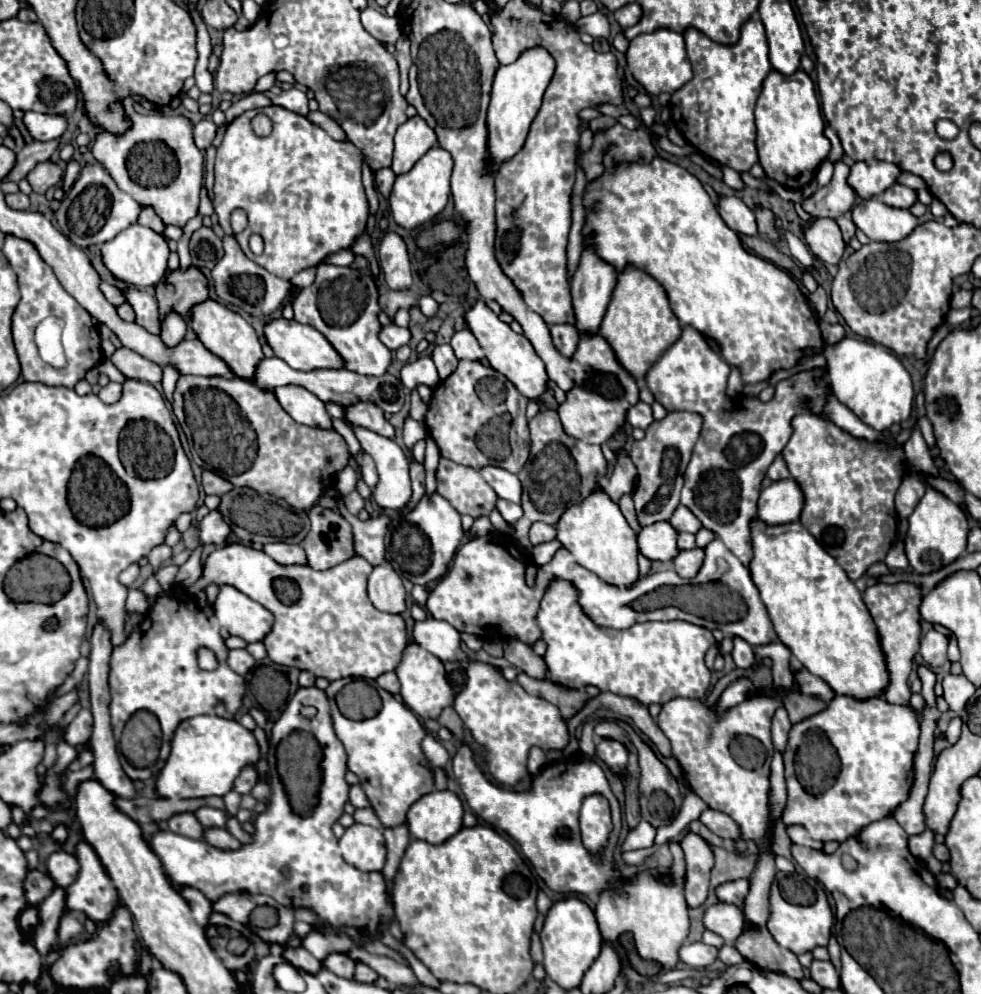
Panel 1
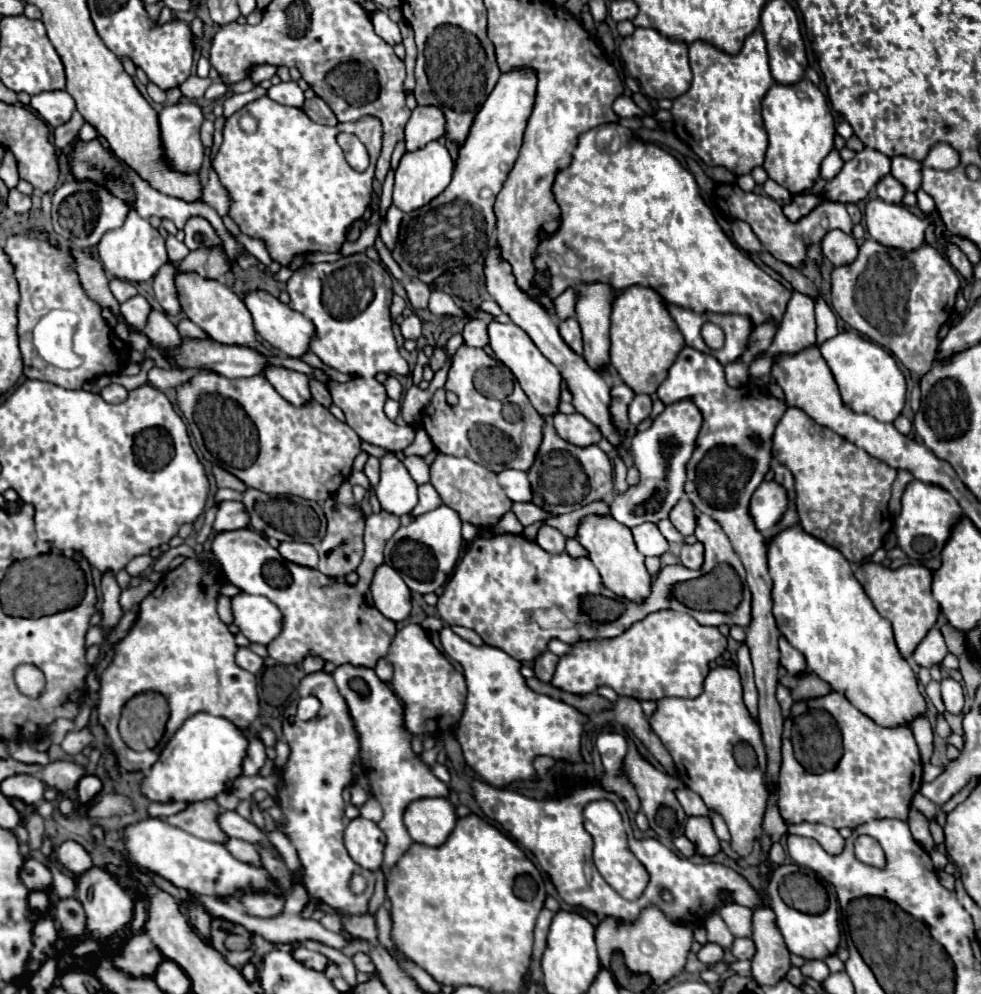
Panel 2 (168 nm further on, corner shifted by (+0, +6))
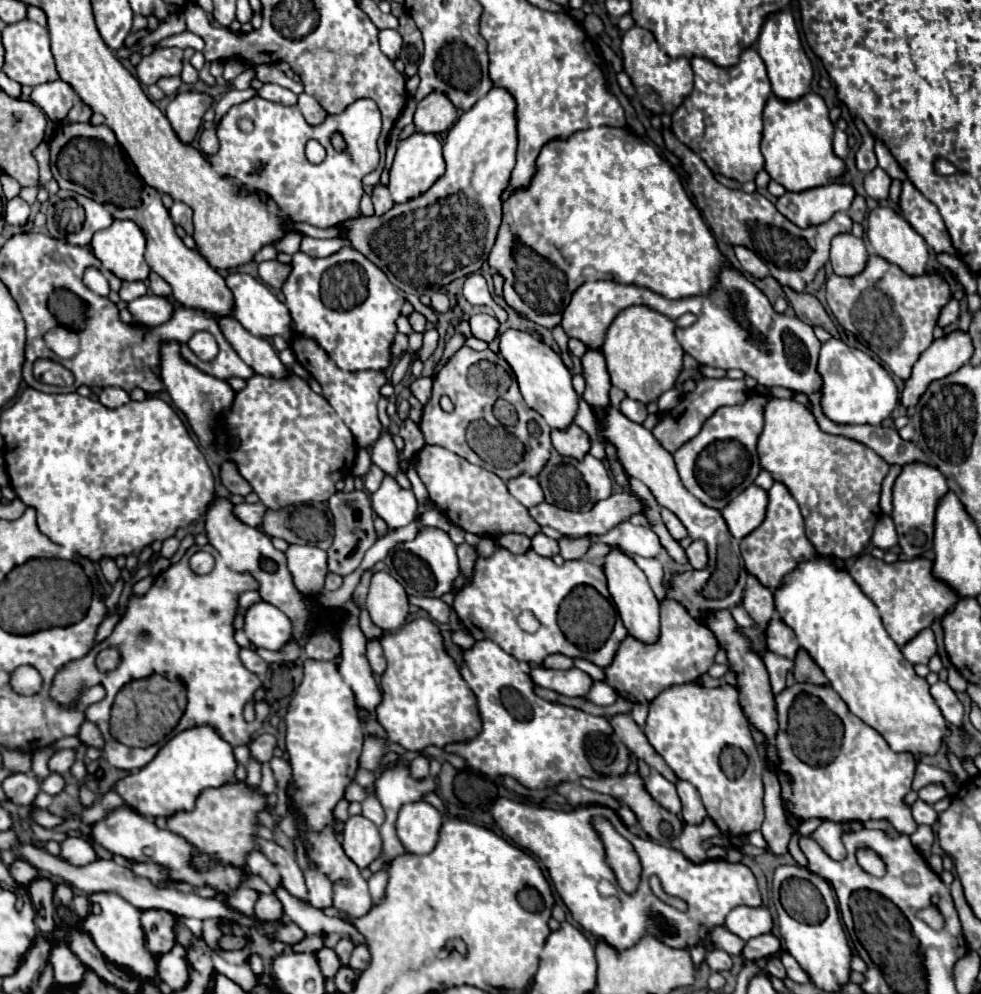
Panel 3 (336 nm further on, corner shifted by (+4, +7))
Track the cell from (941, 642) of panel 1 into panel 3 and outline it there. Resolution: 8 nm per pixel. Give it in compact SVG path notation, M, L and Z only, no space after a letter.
M930 628L918 632L908 644L902 646L902 654L910 664L928 664L928 660L936 654L936 642Z

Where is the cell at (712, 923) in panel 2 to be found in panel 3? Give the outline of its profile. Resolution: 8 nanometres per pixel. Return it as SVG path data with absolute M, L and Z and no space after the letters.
M714 928L710 938L712 938L712 942L714 942L716 946L720 946L722 950L726 950L730 956L738 956L738 954L742 952L744 944L746 944L742 938L738 938L736 934L732 934L732 932L726 930L726 928Z

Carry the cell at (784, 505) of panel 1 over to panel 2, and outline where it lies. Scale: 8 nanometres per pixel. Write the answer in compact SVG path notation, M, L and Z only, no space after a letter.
M764 481L754 491L750 501L750 515L754 517L756 529L764 537L768 537L778 527L784 513L788 511L788 503L788 491L776 481Z

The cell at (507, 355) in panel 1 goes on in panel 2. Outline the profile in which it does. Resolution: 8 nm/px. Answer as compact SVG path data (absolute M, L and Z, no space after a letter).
M498 321L488 323L488 337L490 337L490 347L496 355L498 361L502 361L518 379L520 387L528 395L530 403L540 415L552 415L558 411L558 397L560 397L560 383L562 377L558 369L538 351L538 347L532 343L532 339L516 325L502 325Z

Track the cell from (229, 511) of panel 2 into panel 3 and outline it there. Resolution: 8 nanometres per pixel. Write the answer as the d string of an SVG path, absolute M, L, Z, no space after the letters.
M256 502L256 504L238 504L234 506L234 514L246 522L248 526L254 526L254 528L260 528L260 520L264 518L264 512L266 512L266 506Z

